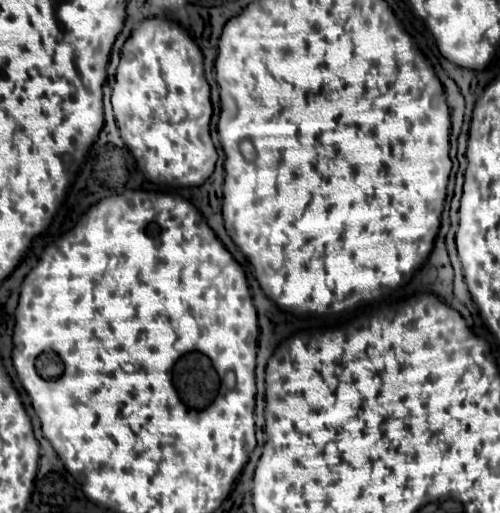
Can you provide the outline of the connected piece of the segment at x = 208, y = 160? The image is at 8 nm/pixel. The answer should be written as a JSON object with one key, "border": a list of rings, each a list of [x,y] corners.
{"border":[[[150,17],[142,21],[136,31],[132,31],[122,47],[116,83],[112,87],[112,107],[126,147],[152,183],[196,187],[212,175],[218,155],[210,137],[210,85],[202,69],[202,51],[176,21]]]}

